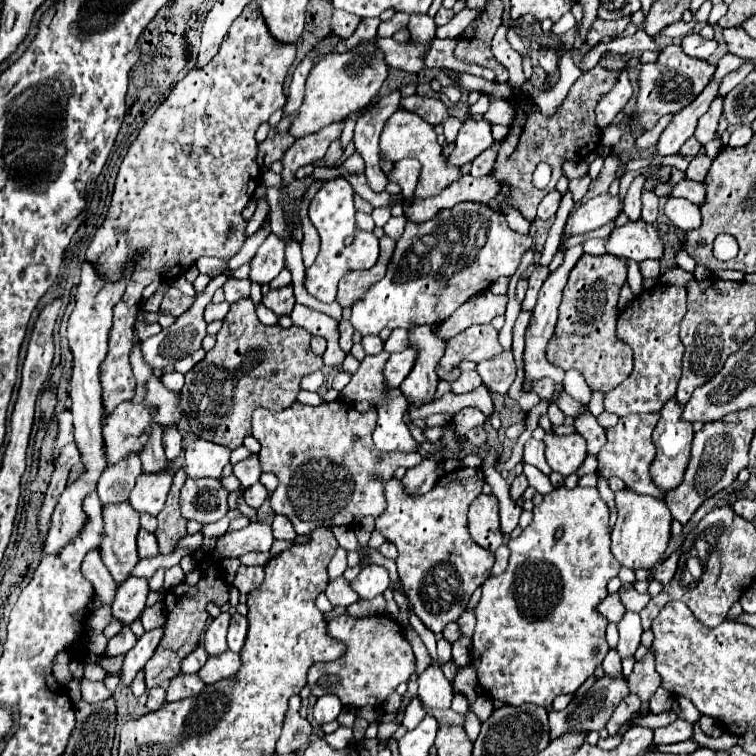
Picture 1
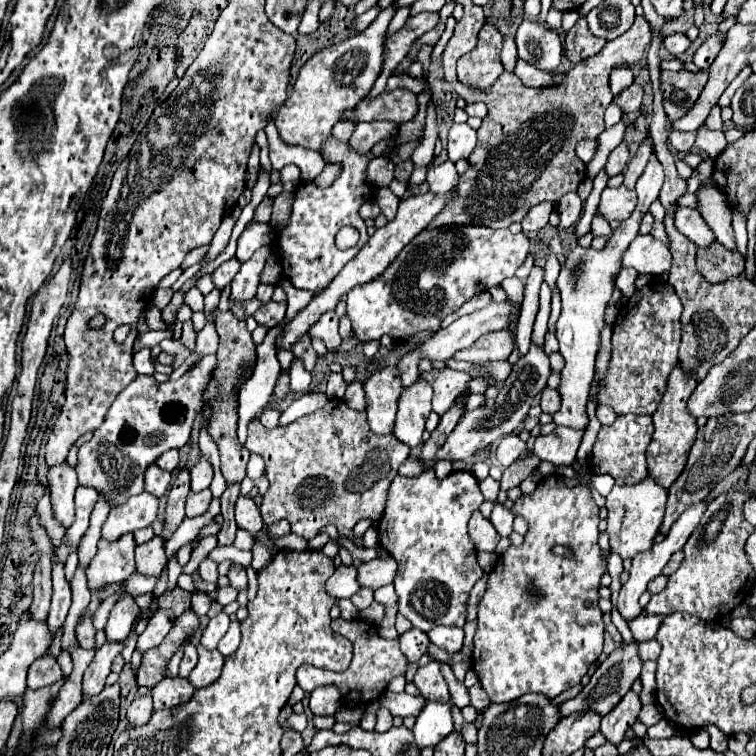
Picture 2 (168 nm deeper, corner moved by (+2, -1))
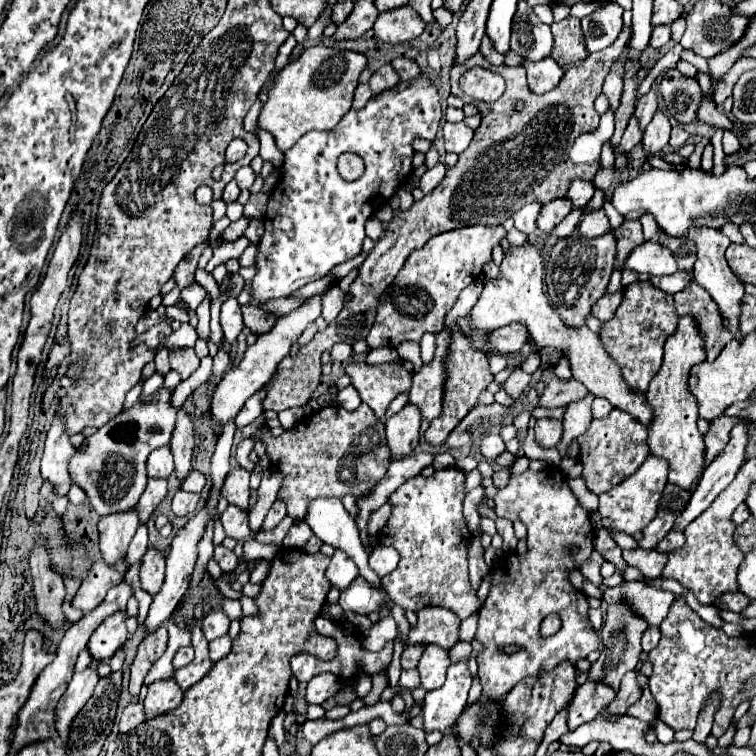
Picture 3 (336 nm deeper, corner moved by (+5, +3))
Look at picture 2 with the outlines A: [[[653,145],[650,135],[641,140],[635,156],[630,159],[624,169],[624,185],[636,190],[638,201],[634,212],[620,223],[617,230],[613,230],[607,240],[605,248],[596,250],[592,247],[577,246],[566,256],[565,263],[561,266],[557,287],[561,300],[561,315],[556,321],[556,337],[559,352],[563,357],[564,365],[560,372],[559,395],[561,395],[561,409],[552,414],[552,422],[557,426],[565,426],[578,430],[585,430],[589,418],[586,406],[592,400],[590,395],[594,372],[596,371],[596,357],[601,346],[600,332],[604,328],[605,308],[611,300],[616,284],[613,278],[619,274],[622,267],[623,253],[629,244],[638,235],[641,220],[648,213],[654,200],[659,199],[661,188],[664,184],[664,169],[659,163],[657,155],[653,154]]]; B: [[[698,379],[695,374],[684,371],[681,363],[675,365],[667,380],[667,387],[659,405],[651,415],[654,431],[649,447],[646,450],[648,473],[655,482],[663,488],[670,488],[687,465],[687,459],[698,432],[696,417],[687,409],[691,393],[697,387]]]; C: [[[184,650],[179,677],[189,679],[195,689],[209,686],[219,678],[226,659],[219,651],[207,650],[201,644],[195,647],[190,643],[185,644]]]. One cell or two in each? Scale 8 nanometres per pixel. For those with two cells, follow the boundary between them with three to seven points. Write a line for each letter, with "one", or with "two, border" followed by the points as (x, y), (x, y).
A: two, border (651, 154), (636, 180), (635, 188)
B: one
C: two, border (196, 647), (196, 664), (190, 670), (188, 678)

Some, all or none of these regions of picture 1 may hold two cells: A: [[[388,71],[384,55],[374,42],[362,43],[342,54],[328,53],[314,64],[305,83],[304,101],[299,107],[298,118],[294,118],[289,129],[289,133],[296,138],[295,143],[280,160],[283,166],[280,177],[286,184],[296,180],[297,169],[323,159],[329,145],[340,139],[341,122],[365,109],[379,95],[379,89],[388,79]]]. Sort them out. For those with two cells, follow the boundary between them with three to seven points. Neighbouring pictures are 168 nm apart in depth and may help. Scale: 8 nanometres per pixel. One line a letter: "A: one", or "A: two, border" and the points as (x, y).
A: two, border (340, 122), (335, 121), (315, 132), (296, 138)

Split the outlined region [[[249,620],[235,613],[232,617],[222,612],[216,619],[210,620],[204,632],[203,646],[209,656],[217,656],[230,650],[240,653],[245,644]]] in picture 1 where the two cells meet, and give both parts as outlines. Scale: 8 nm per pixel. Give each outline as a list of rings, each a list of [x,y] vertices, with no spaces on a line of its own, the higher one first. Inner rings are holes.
[[[222,612],[216,619],[211,619],[206,626],[203,646],[209,656],[221,655],[228,650],[227,634],[231,619],[229,613]]]
[[[239,613],[232,616],[227,634],[228,650],[235,653],[241,652],[241,648],[245,644],[248,628],[249,620],[246,616],[244,617]]]

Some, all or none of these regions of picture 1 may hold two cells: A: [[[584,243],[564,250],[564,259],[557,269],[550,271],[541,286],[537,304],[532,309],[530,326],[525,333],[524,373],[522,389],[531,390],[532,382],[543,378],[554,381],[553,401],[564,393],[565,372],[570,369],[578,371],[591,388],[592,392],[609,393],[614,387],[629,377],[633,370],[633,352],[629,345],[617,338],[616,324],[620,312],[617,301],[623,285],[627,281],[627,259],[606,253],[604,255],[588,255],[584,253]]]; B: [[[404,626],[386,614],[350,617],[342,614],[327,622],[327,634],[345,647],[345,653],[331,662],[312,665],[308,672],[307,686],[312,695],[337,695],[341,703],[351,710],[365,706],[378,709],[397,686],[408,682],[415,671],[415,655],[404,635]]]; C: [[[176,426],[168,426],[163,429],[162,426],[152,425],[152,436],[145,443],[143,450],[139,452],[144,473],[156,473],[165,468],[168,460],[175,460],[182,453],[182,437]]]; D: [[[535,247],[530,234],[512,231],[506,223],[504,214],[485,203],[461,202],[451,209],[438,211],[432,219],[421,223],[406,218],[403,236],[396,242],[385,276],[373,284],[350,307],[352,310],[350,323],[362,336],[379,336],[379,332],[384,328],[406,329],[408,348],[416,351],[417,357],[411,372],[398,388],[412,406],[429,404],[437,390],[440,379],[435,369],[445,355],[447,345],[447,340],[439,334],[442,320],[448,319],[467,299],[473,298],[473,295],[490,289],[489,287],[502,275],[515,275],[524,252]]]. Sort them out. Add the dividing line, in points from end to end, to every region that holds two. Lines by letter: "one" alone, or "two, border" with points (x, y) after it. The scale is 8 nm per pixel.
A: two, border (584, 253), (567, 277), (557, 310), (556, 323), (544, 351), (550, 362), (566, 371)
B: one
C: two, border (164, 429), (161, 436), (161, 444), (167, 460)
D: two, border (441, 320), (424, 323), (414, 322), (406, 330)

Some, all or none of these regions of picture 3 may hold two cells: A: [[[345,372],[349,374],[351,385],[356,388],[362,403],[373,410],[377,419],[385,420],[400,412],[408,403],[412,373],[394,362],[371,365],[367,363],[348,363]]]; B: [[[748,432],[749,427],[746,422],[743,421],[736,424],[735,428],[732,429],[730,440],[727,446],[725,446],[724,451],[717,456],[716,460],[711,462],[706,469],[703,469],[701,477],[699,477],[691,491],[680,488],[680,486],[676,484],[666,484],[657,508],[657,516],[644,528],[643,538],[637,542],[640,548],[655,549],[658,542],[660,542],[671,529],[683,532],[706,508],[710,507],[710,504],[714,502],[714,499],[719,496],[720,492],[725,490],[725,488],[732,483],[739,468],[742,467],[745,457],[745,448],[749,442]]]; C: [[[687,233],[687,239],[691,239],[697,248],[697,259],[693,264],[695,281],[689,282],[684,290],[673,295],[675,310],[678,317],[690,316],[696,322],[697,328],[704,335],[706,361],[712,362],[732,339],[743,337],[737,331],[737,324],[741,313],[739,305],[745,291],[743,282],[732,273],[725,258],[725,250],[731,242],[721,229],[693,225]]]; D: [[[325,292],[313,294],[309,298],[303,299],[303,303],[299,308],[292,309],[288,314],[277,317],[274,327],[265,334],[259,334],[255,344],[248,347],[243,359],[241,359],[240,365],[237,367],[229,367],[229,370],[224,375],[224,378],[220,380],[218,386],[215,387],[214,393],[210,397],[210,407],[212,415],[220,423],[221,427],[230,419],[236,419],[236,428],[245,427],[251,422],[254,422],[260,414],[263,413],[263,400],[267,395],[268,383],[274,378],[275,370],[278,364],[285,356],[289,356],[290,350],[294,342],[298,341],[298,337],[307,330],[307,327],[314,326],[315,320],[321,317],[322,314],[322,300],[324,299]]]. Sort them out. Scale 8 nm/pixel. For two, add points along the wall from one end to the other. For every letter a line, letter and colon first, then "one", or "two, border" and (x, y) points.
A: two, border (408, 391), (400, 391), (391, 400), (385, 411), (386, 417)
B: two, border (692, 490), (687, 503), (673, 521), (673, 528)
C: two, border (695, 281), (709, 293), (723, 317), (724, 324), (735, 338)
D: two, border (267, 385), (265, 384), (257, 390), (241, 406), (234, 416), (235, 418)

